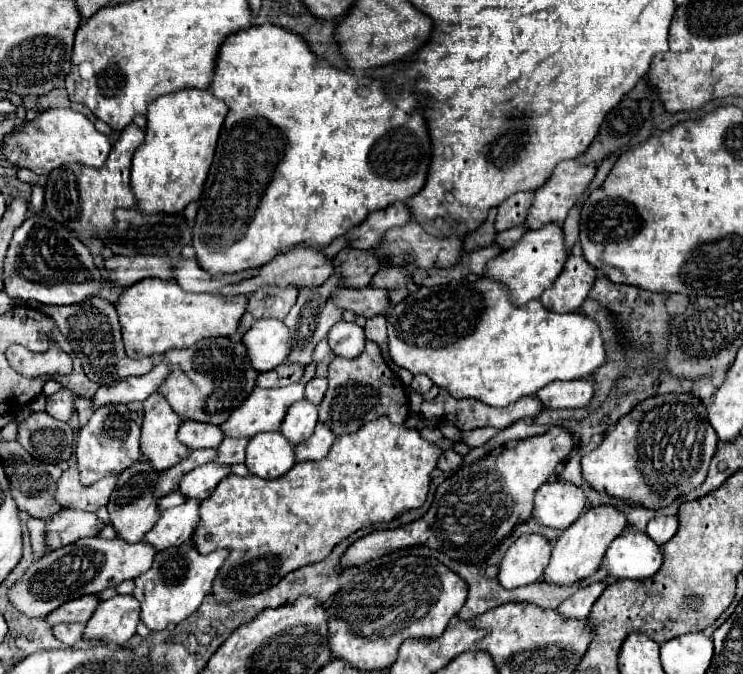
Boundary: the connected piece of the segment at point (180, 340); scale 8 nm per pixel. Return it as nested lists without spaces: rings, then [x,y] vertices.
[[[147,278],[125,288],[115,304],[129,358],[165,354],[171,348],[189,348],[207,336],[231,336],[245,312],[245,296],[233,300],[213,294],[183,292],[177,282]]]

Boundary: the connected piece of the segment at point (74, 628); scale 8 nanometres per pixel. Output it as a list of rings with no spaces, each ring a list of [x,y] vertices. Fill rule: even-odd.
[[[61,624],[61,626],[53,626],[55,638],[59,638],[67,646],[77,646],[81,642],[83,630],[85,630],[83,624]]]

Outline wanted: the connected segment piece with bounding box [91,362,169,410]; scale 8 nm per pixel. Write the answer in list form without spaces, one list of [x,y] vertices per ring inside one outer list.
[[[159,362],[149,374],[143,374],[141,378],[127,378],[111,386],[101,386],[91,398],[93,408],[97,410],[107,404],[129,404],[133,400],[143,402],[149,398],[149,394],[157,392],[157,388],[167,378],[167,374],[169,374],[167,362]]]

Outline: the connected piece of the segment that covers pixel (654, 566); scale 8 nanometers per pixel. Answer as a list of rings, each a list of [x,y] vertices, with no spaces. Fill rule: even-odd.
[[[627,530],[611,542],[603,558],[603,568],[615,578],[645,580],[663,564],[661,548],[641,530]]]

